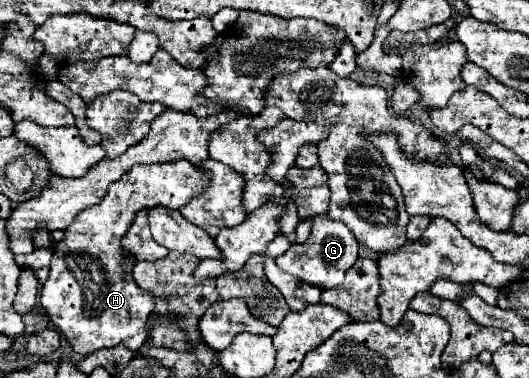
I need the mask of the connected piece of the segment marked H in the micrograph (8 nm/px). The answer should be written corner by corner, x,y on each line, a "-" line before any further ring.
173,161
173,163
151,163
151,165
133,165
121,181
115,181
101,203
85,209
75,217
75,221
67,227
65,239
57,243
53,259
51,259
51,271
47,281
41,287
41,305
45,307
51,323
55,329
71,343
75,353
89,355
103,347
115,347
119,343
127,345
131,351
137,351
147,341
147,317
151,315
151,309
155,309
155,301
151,301
151,293
145,289
139,289
135,281
131,279
131,267
133,263
127,263
127,259
121,253
121,239
131,227
131,221
135,219
135,213
139,213
145,207
163,205
167,209
181,209
191,197
205,191
209,177
201,173
195,165
189,161

